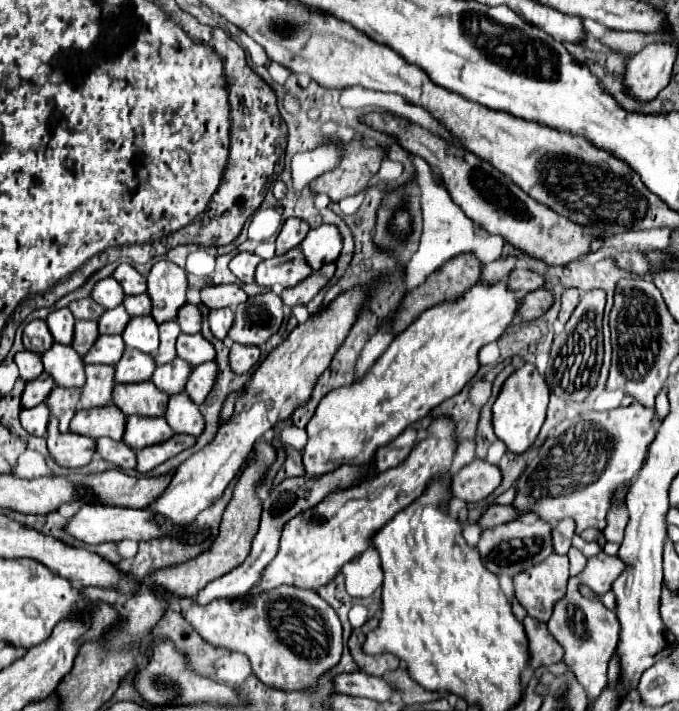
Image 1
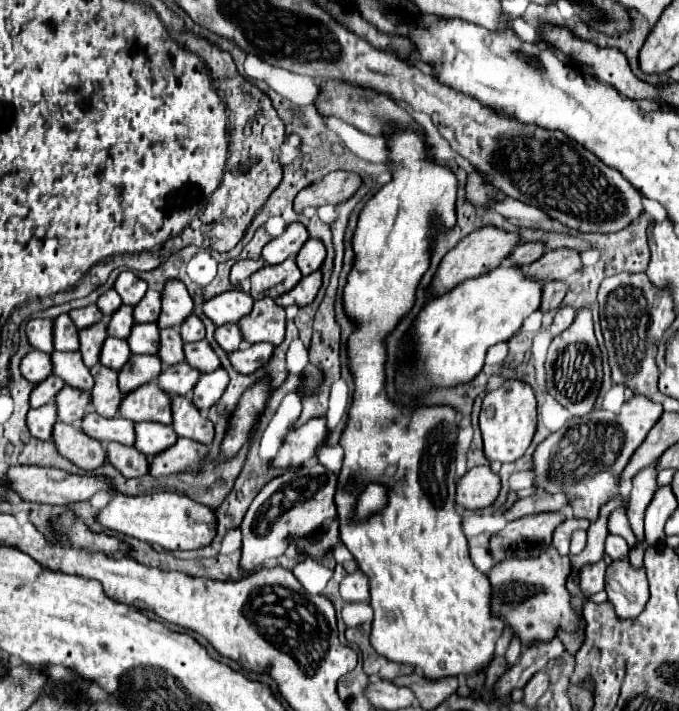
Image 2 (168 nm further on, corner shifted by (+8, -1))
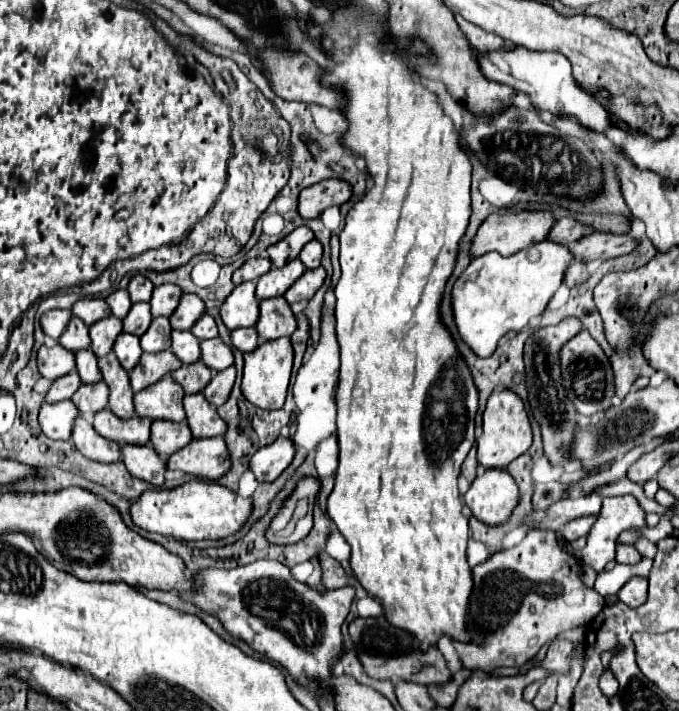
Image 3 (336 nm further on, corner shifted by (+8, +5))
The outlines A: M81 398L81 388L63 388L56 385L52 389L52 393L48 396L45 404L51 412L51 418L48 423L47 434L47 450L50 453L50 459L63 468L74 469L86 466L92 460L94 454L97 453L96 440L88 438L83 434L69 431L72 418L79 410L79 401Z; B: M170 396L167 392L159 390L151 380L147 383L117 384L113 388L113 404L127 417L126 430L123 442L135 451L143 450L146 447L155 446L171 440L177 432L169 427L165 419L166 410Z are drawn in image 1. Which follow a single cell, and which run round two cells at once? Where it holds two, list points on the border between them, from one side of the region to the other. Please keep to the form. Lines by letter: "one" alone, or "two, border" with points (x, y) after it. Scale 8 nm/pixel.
A: two, border (51, 415), (57, 419), (60, 430), (63, 432), (68, 431)
B: two, border (127, 417), (132, 414), (164, 417)

